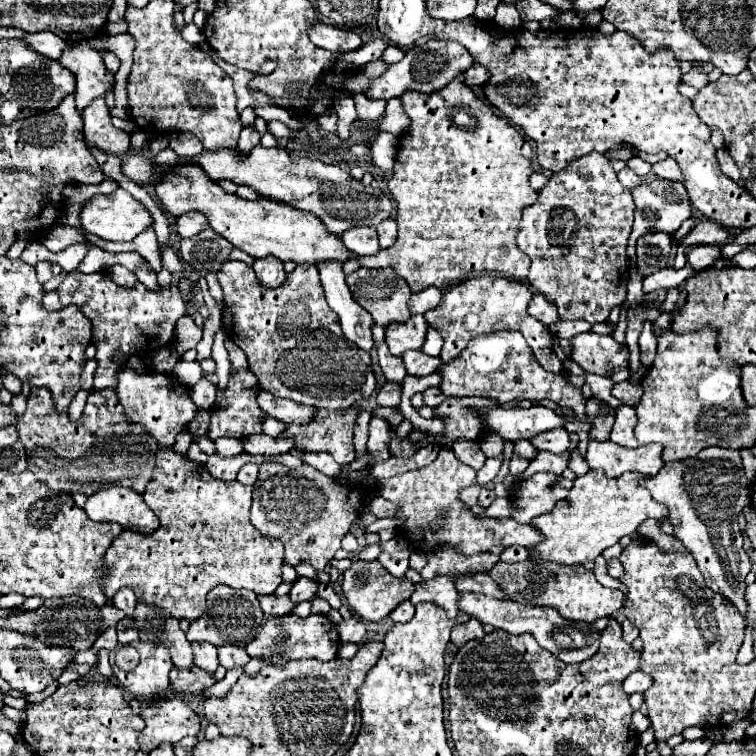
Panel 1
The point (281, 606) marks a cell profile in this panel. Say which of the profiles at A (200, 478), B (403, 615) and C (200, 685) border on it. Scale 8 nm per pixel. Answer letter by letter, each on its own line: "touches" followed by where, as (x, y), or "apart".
A: touches (265, 594)
B: apart
C: apart

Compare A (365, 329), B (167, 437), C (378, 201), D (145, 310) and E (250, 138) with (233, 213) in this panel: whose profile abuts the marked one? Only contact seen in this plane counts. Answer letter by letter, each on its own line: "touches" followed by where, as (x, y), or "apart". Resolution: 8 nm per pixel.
A: touches (329, 260)
B: apart
C: touches (303, 211)
D: apart
E: apart

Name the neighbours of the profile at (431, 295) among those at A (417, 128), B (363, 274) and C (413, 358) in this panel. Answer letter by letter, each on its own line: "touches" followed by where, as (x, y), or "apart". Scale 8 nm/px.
A: touches (427, 287)
B: touches (407, 304)
C: apart

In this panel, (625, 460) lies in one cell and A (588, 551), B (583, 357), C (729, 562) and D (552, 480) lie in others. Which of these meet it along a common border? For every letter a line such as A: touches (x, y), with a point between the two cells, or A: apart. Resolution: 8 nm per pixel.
A: touches (620, 475)
B: apart
C: touches (656, 473)
D: apart

